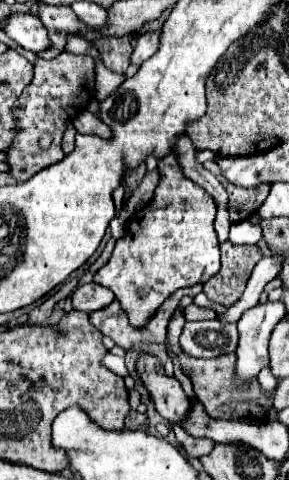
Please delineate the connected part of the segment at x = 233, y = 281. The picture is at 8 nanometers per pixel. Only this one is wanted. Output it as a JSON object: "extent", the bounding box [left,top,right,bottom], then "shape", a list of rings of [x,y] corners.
{"extent":[204,242,262,306],"shape":[[[224,242],[220,250],[222,266],[216,276],[204,282],[204,294],[222,306],[232,306],[242,296],[246,280],[262,258],[262,252],[258,246],[236,246],[232,242]]]}

